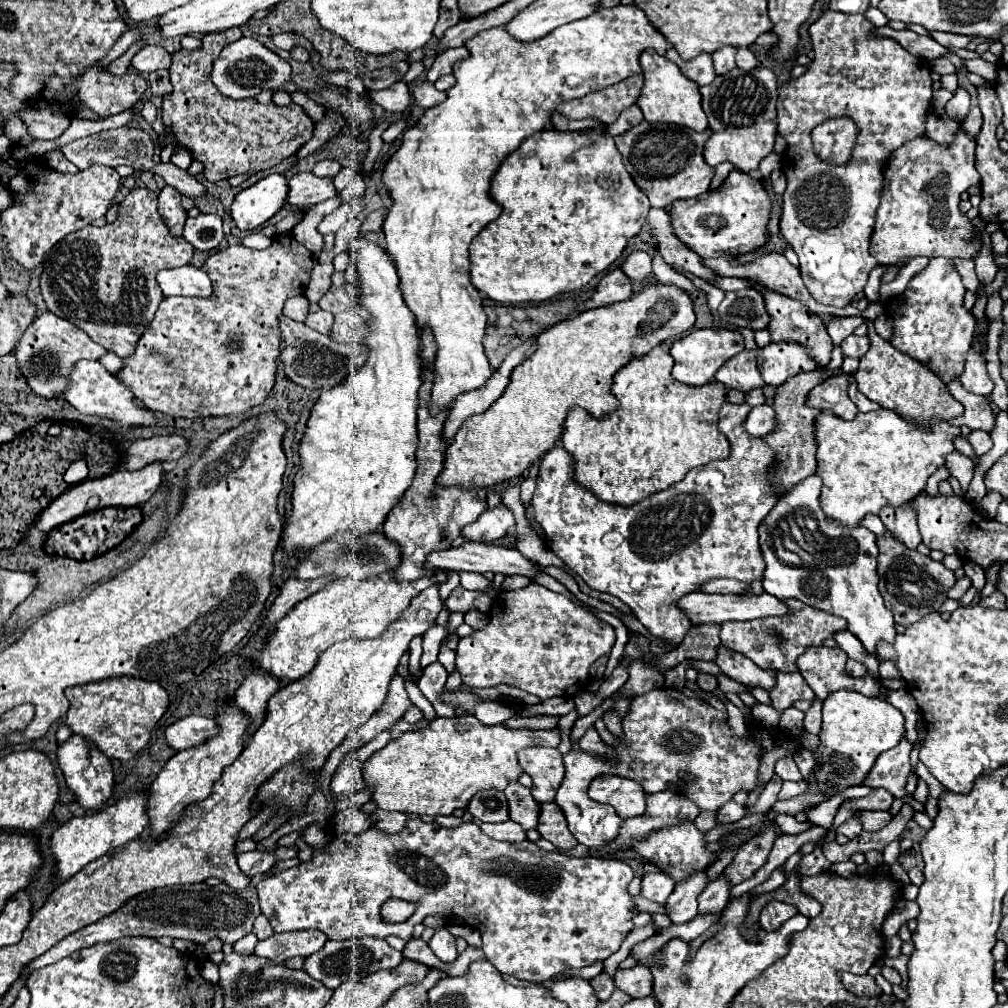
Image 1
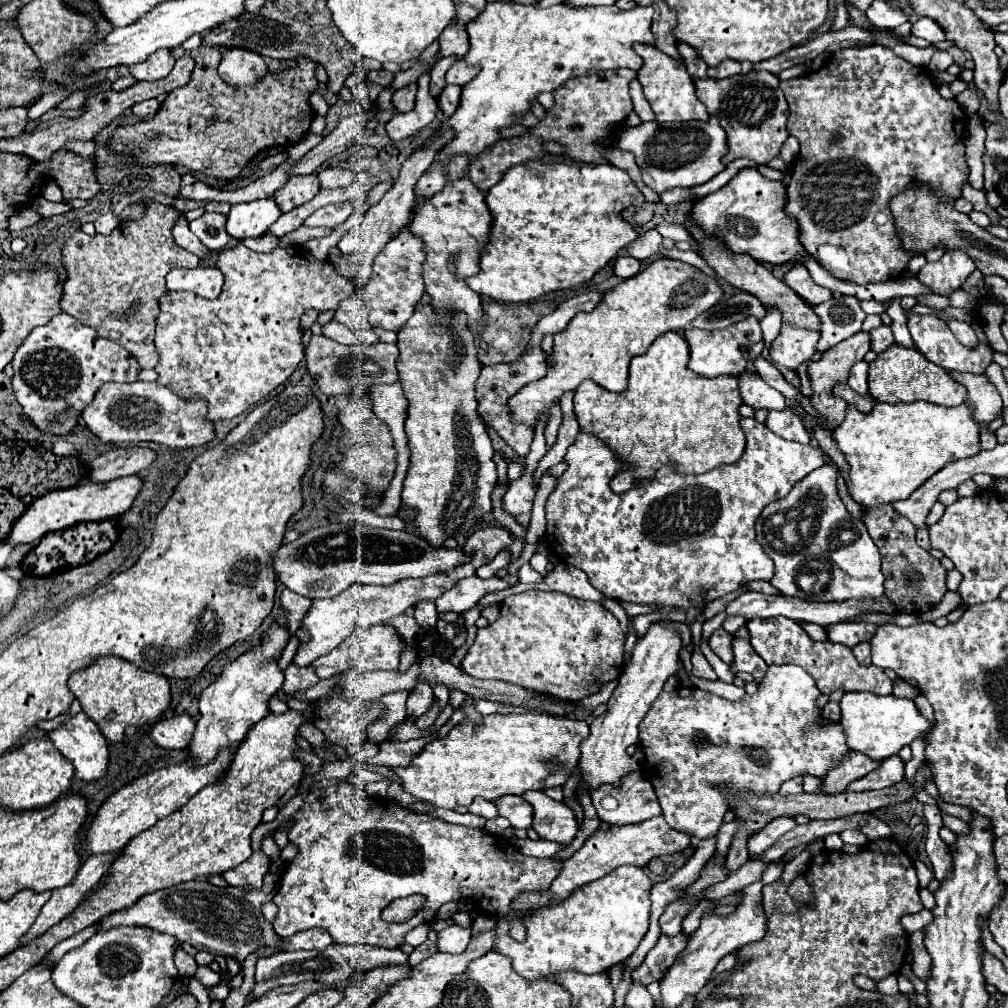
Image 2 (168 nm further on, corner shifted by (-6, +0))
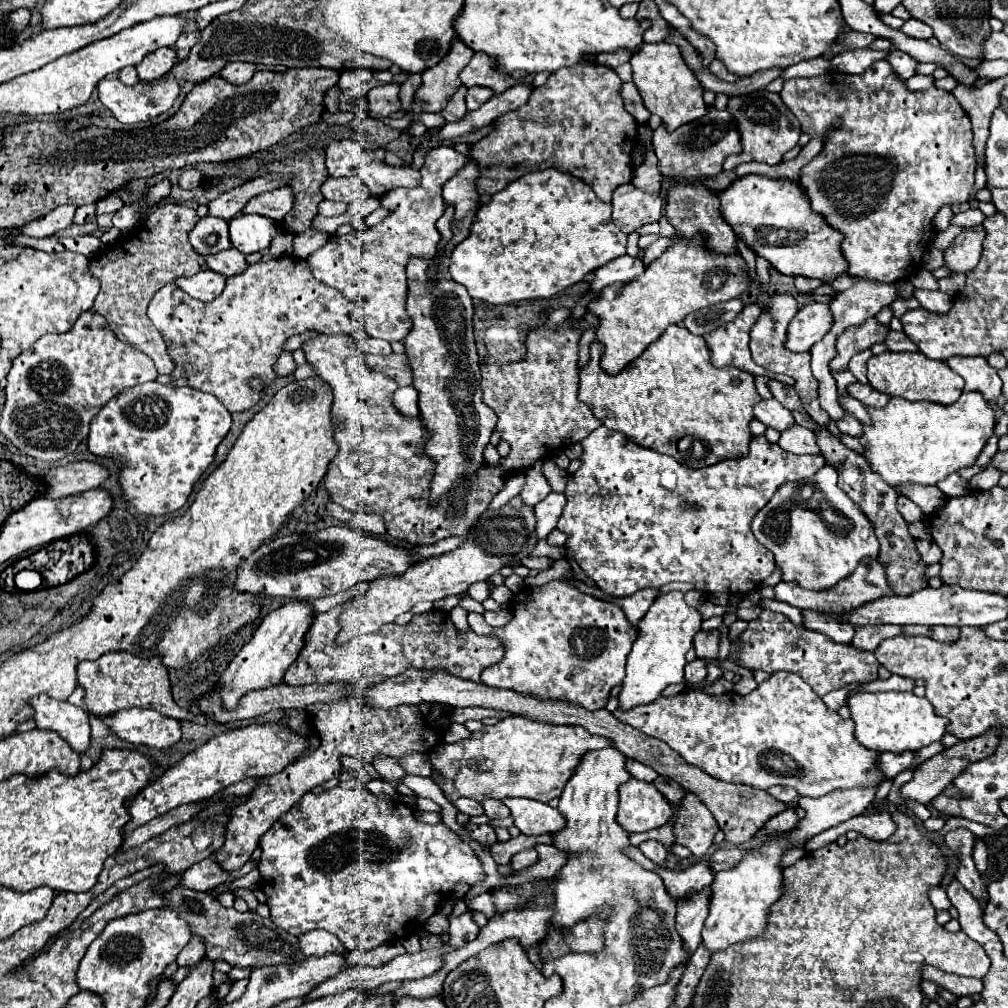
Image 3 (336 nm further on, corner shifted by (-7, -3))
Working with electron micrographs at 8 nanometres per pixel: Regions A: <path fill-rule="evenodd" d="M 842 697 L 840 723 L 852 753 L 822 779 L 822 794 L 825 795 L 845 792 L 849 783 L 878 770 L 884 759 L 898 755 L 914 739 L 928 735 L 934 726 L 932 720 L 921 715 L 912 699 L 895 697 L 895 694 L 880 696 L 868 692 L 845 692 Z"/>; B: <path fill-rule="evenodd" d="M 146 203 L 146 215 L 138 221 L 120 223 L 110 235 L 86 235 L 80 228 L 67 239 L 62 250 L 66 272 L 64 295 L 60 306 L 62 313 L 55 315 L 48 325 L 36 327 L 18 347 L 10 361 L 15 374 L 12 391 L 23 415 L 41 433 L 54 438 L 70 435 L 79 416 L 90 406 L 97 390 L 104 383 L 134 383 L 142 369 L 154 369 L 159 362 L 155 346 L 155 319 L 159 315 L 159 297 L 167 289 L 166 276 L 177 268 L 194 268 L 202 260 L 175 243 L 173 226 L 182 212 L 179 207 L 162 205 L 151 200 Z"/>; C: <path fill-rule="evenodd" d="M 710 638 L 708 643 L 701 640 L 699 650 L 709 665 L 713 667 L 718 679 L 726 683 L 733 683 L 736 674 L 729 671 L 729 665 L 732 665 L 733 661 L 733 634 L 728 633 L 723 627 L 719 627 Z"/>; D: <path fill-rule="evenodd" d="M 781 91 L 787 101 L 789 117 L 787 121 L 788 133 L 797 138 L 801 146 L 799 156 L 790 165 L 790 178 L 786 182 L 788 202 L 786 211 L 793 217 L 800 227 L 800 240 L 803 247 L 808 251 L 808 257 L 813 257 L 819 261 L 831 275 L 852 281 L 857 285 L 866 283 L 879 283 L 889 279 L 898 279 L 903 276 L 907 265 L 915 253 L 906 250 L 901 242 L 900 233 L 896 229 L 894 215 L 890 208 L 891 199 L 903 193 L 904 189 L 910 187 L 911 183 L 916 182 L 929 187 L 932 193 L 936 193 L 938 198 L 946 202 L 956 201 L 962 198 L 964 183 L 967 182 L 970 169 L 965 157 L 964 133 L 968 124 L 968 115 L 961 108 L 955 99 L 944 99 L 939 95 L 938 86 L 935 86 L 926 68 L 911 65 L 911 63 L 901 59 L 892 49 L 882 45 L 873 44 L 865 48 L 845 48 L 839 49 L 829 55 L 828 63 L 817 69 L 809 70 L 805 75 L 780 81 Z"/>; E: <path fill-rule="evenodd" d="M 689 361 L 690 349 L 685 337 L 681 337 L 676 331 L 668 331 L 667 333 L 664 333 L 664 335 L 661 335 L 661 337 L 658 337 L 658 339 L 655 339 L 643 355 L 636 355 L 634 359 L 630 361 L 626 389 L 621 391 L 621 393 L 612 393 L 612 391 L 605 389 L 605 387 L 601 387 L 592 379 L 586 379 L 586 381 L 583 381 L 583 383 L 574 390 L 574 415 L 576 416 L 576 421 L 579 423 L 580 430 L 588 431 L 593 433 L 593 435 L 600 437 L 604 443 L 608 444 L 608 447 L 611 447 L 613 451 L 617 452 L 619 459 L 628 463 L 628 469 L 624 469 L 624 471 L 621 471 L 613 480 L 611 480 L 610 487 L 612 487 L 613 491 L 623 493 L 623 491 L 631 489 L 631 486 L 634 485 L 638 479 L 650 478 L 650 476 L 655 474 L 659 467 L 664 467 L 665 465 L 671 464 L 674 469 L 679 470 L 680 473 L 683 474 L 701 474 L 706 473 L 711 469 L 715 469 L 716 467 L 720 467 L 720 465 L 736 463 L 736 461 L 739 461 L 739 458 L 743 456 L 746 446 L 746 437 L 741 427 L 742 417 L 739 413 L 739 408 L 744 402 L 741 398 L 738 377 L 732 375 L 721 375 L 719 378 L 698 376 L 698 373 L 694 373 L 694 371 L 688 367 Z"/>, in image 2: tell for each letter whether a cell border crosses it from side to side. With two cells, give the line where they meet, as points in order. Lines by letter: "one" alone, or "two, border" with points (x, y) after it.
A: two, border (852, 751), (858, 750), (880, 762)
B: two, border (62, 312), (71, 314), (91, 326), (101, 336), (124, 346), (142, 368)
C: two, border (708, 642), (707, 644), (710, 649), (728, 665)
D: one
E: one

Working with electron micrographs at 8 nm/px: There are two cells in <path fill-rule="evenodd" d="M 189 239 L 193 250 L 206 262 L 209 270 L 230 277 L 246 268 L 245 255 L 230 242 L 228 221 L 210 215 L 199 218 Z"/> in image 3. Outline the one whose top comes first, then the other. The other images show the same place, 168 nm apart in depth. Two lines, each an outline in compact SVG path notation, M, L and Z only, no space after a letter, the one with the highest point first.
M210 215L199 218L191 230L190 244L201 258L209 254L224 254L232 247L229 236L228 221Z
M233 247L225 251L224 254L209 254L207 257L203 257L202 261L206 262L209 270L226 277L244 271L247 265L245 255Z

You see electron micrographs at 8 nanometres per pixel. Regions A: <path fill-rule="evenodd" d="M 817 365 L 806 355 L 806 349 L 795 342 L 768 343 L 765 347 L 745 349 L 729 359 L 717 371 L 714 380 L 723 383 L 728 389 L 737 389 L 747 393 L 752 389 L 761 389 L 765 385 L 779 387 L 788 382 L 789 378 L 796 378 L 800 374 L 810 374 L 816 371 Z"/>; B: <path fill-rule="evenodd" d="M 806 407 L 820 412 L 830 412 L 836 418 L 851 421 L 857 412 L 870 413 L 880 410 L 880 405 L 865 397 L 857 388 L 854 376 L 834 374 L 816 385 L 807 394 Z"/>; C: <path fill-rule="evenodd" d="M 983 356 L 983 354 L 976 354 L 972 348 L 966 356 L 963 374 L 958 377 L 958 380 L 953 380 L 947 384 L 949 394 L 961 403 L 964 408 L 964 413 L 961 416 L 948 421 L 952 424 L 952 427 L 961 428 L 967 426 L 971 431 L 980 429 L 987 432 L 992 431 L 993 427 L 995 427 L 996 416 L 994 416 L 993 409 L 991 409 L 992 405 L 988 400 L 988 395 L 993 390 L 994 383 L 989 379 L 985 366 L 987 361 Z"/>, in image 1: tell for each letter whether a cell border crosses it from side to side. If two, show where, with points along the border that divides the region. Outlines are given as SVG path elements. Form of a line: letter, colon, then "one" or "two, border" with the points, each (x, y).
A: two, border (762, 348), (756, 355), (755, 363), (761, 379), (766, 384)
B: two, border (850, 375), (847, 394), (858, 411)
C: two, border (958, 380), (967, 390), (987, 397)

